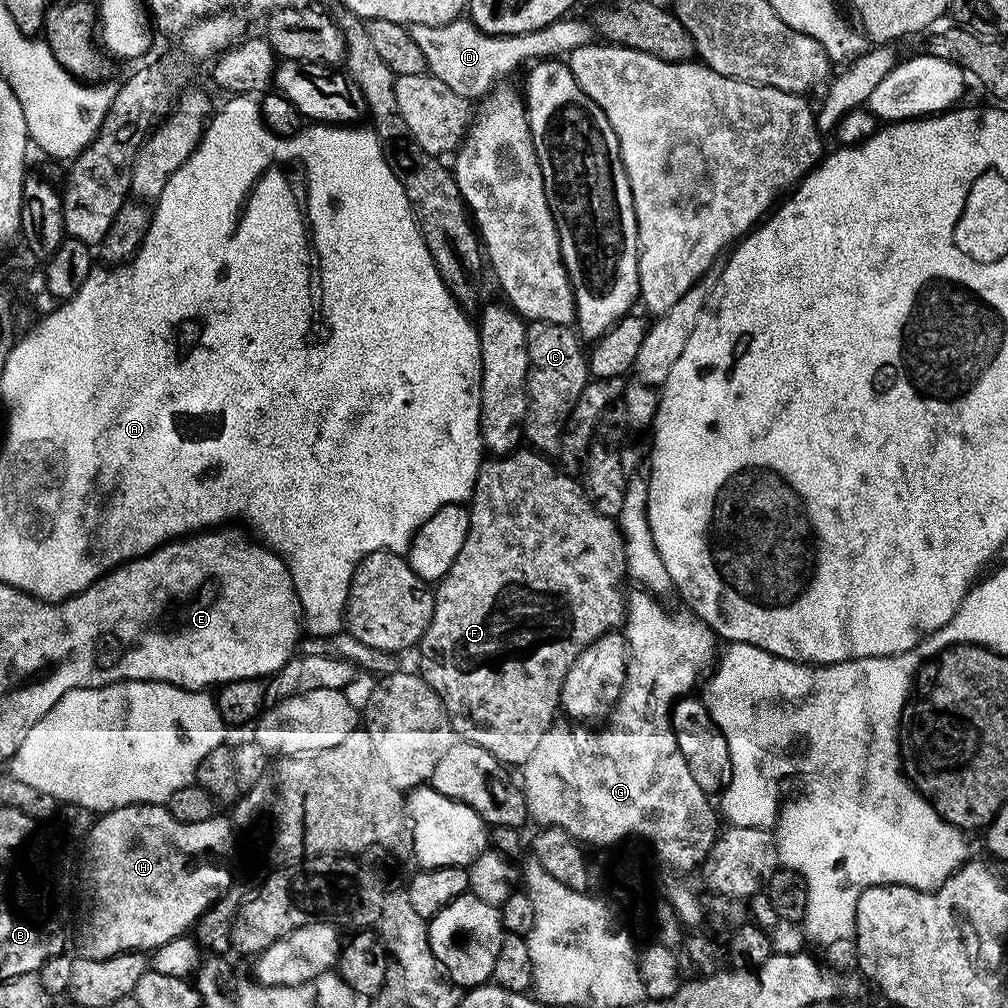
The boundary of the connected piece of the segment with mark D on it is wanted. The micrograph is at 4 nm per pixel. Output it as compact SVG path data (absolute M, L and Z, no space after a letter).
M467 18L429 28L413 24L408 28L408 33L410 38L414 38L415 45L422 50L422 58L426 58L430 75L438 78L438 82L446 82L446 86L450 86L454 94L469 102L476 102L508 78L515 68L523 69L532 61L564 58L568 53L578 50L578 46L593 43L593 25L589 21L587 24L584 20L572 19L555 20L550 26L542 26L521 36L491 36L478 31Z

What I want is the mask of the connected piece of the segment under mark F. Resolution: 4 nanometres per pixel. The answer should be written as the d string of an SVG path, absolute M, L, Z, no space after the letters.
M517 450L506 456L496 456L481 467L480 476L476 479L476 490L470 501L472 529L468 531L468 540L454 566L450 566L448 573L435 585L434 614L419 642L419 675L423 676L442 705L443 715L450 718L453 733L459 739L474 742L474 746L482 746L482 750L490 750L490 754L494 754L494 758L501 760L505 766L524 765L530 754L534 754L535 748L542 743L542 734L554 727L556 712L560 708L562 682L566 682L566 674L570 666L574 666L574 658L578 658L578 654L582 654L582 650L586 650L586 646L590 646L594 638L619 629L626 619L624 580L628 570L628 545L619 523L613 517L599 512L585 485L581 481L579 484L574 477L567 476L562 469L555 468L548 461L551 459L547 455L536 450L524 451Z

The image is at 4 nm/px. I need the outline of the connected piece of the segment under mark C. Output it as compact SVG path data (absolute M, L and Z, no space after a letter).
M533 320L527 325L527 330L529 417L526 436L529 441L532 439L533 449L553 454L560 448L560 439L563 436L565 439L579 395L590 381L588 357L575 327Z

